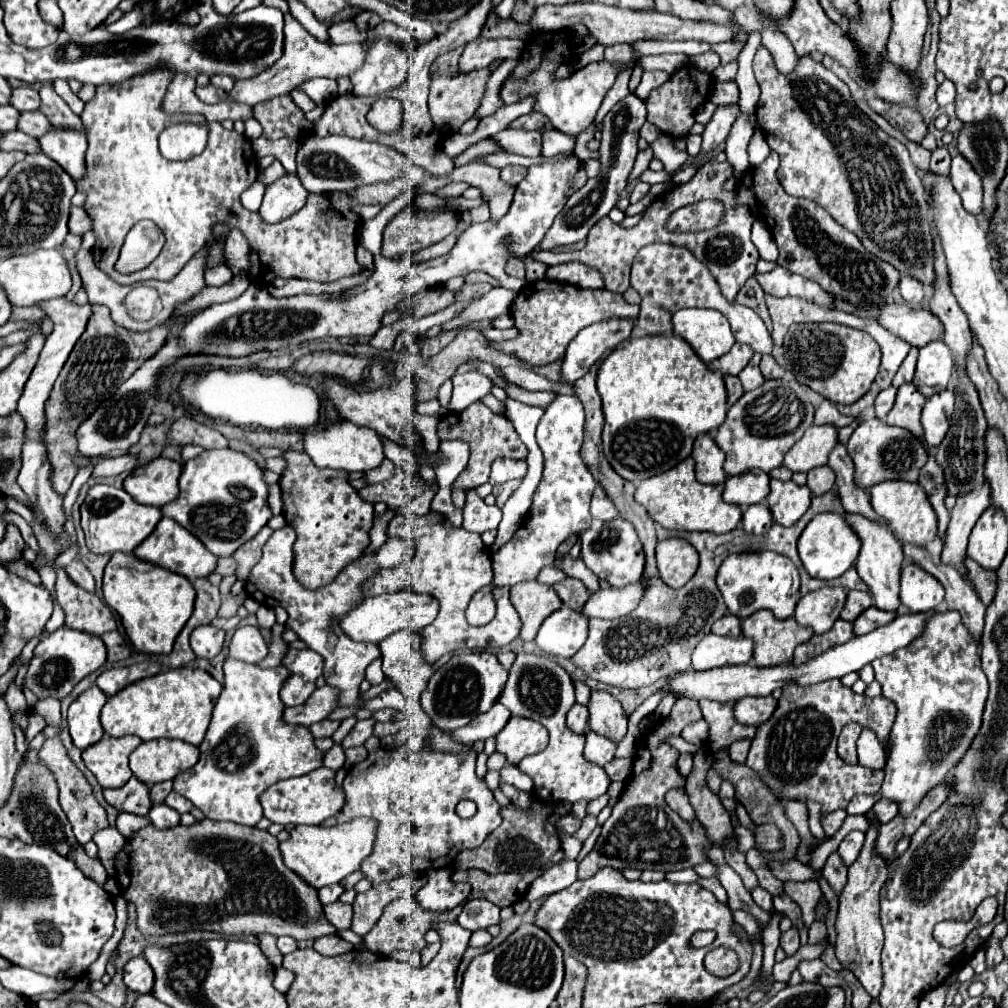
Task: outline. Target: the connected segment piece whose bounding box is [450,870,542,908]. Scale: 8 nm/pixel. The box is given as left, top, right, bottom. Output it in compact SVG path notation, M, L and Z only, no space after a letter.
M454 870L450 880L452 882L468 882L472 886L470 898L484 898L496 904L498 908L512 906L514 902L522 900L526 896L528 886L536 876L540 876L542 870L532 870L526 874L510 872L510 874L486 874L480 870Z

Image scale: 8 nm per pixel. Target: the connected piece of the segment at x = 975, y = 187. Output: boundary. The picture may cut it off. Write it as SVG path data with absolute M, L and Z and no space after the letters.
M962 154L952 158L952 170L950 170L950 180L954 190L962 198L962 206L972 212L974 216L982 214L982 180L974 172L972 164L964 160Z

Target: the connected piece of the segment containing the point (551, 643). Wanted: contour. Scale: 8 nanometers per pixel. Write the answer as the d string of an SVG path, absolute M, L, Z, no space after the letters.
M568 606L554 610L540 626L538 646L556 656L572 658L588 638L588 618Z

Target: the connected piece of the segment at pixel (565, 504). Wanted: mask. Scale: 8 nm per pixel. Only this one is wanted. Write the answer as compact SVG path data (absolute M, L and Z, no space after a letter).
M556 396L556 400L544 410L544 416L536 428L536 440L544 454L544 474L524 524L514 538L502 546L502 552L492 558L496 586L514 586L516 582L536 578L542 566L550 566L554 562L554 550L570 534L582 532L592 524L590 498L598 482L580 456L582 430L584 408L576 396Z

